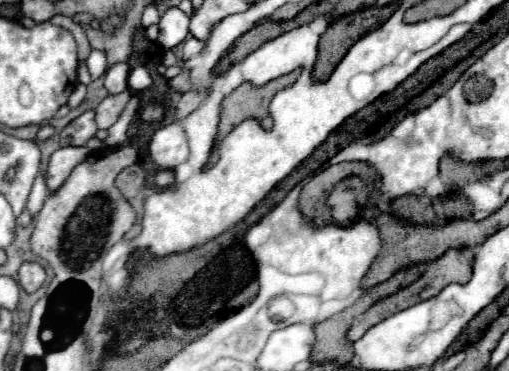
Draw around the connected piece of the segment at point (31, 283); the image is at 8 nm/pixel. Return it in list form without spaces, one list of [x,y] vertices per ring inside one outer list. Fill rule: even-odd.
[[[25,262],[19,270],[19,284],[25,292],[35,292],[45,280],[45,270],[37,262]]]

